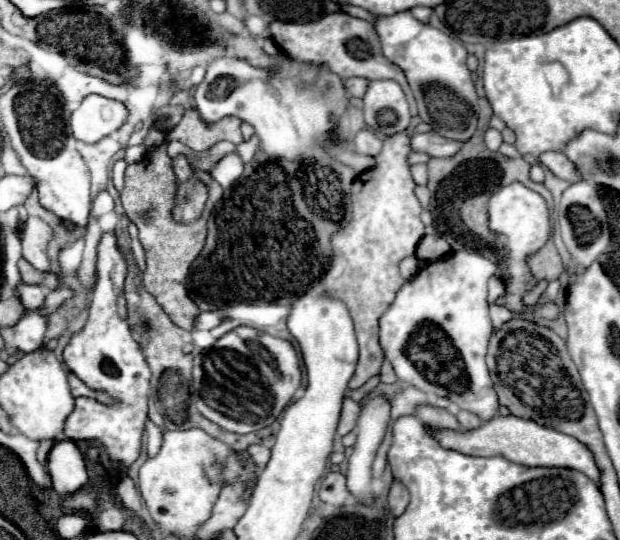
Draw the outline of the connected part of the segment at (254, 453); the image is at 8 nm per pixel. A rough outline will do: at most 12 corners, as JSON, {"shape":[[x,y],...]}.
{"shape":[[249,446],[251,458],[259,462],[259,470],[267,464],[267,458],[271,456],[269,448]]}

